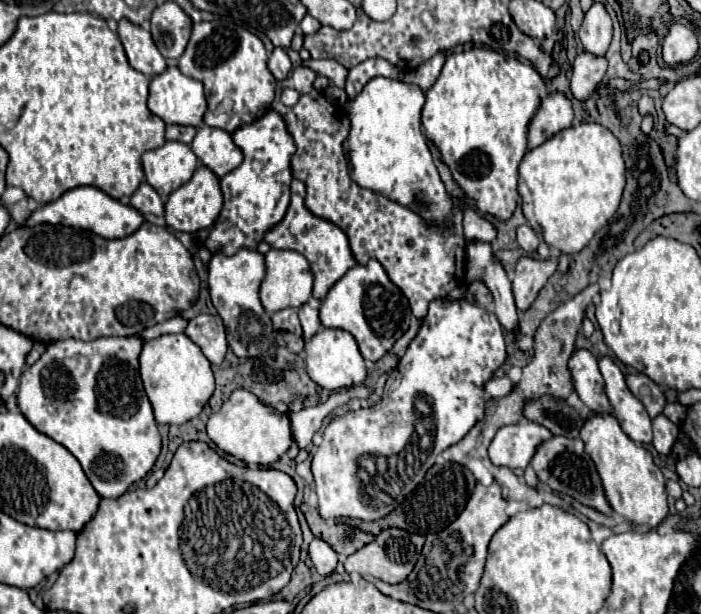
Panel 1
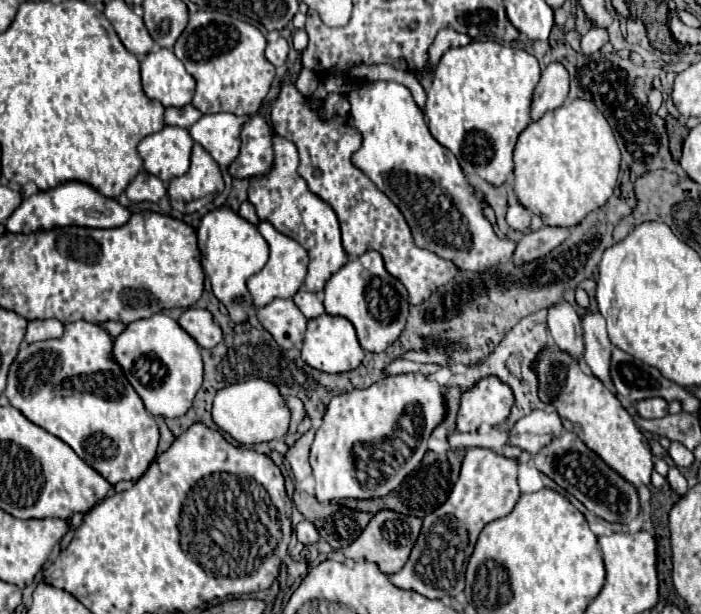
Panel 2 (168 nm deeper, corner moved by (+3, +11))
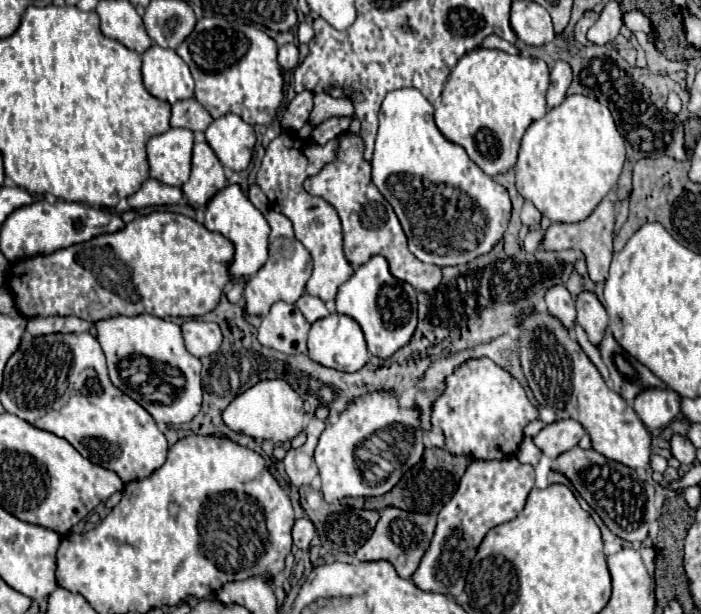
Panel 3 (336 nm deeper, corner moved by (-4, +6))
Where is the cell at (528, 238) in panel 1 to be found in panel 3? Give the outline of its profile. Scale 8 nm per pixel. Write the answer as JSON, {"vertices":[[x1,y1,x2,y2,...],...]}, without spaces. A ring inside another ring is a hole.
{"vertices":[[526,201,524,207,522,207,522,211,520,211,520,219,522,219,522,223,528,225,530,229,536,229,536,227,540,225,542,215,540,215,540,211,538,211,530,201]]}

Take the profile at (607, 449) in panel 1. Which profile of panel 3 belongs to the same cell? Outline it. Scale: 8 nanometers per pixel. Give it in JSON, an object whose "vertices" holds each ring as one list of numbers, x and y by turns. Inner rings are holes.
{"vertices":[[528,313,522,321,524,335,518,339,522,371,538,399,538,387,546,403,554,405,560,419,576,419,592,439,592,449,632,469,646,469,652,457,652,437,628,401,614,393,586,357,574,337,548,313]]}

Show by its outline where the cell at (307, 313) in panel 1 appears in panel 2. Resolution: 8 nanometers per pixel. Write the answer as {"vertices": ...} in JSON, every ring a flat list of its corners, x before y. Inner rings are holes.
{"vertices":[[303,288,293,296,293,300,295,300,297,308,303,312,303,316,309,318,309,320,317,318,317,316,321,316,325,312,323,302,317,298,317,294,311,294,311,292,303,290]]}

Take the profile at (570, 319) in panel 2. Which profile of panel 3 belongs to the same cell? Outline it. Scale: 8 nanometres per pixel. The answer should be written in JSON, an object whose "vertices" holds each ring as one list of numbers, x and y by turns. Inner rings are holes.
{"vertices":[[556,285,546,293,546,307,552,317,556,317,570,333,576,325,576,305,572,295,564,285]]}

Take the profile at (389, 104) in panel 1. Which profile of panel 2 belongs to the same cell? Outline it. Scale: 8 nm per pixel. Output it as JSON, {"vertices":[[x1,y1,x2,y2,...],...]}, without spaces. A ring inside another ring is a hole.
{"vertices":[[363,82,351,88,349,102,349,114,353,118,353,124,363,134,363,144,355,152,353,162,401,210,411,228,413,242,419,248,425,248,445,260,451,260,461,270,479,272,507,262,513,256,516,243,508,239,501,240,495,234,491,222,483,214,483,210,487,208,487,200,481,200,475,194,475,186,469,184,457,158,431,136,425,124,425,116,415,104,409,88,405,88,399,82]]}

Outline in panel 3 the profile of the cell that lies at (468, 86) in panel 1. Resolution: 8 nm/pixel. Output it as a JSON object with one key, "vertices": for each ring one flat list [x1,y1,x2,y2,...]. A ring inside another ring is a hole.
{"vertices":[[474,49,470,53,466,53,462,59,458,59,456,67,452,69,440,103,434,105,434,119,436,119,436,127,440,129,440,133,466,149,468,157,488,175,488,177,496,177,500,173,510,171,516,165,516,157,518,157,518,149,520,149,520,139,524,135,524,131,528,129,528,125,534,119,540,119,546,115,546,89,548,89,548,65,542,59,534,59,534,57,522,57,522,55,508,55,500,49]]}

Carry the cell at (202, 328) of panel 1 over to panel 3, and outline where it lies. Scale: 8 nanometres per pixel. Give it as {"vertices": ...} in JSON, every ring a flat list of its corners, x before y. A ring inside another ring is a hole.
{"vertices":[[188,319,182,323,182,335,188,351,196,357,212,355,222,345,222,331,218,323,212,323,212,321]]}

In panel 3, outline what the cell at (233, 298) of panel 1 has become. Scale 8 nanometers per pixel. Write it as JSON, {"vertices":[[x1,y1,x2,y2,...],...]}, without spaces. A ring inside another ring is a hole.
{"vertices":[[228,185,224,191,216,193,212,201,206,205,206,229,224,235,232,245,234,245,234,257,228,265,230,281,236,283,240,279,248,279,256,275,264,263,268,261,268,235,270,235,270,225,264,219,264,215,250,203,246,193,240,189,240,185]]}

